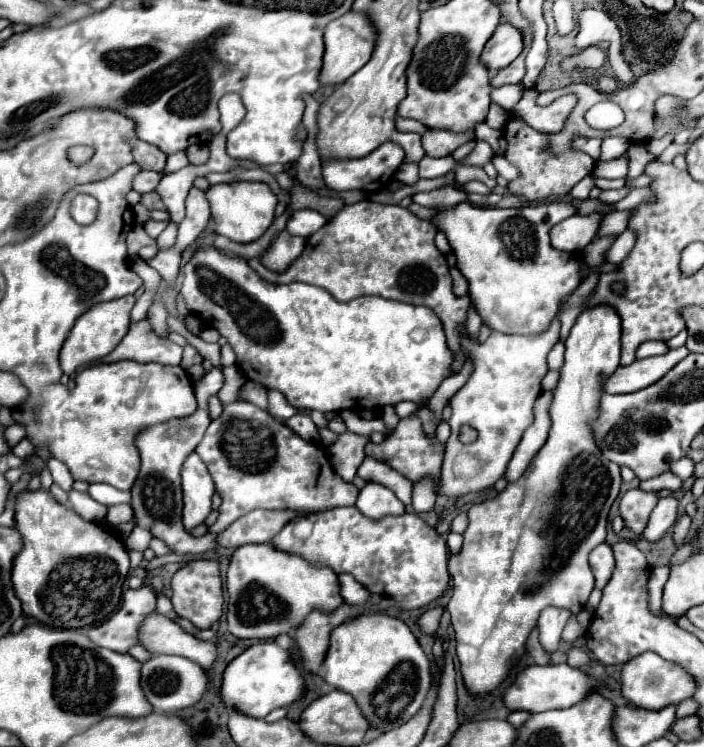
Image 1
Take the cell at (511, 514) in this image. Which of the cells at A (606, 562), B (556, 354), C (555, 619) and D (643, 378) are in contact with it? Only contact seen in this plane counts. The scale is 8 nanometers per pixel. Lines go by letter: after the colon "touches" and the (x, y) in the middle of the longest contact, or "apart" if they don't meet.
A: touches (589, 563)
B: touches (563, 355)
C: touches (554, 607)
D: touches (609, 378)

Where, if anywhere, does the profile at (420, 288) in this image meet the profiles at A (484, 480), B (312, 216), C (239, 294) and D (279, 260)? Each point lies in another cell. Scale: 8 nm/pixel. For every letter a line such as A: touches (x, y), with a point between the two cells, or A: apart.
A: touches (461, 345)
B: touches (317, 231)
C: touches (359, 297)
D: touches (287, 267)

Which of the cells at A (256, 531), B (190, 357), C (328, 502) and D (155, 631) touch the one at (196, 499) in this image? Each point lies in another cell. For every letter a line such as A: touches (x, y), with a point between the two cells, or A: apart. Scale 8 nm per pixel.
A: apart
B: apart
C: touches (207, 468)
D: apart

